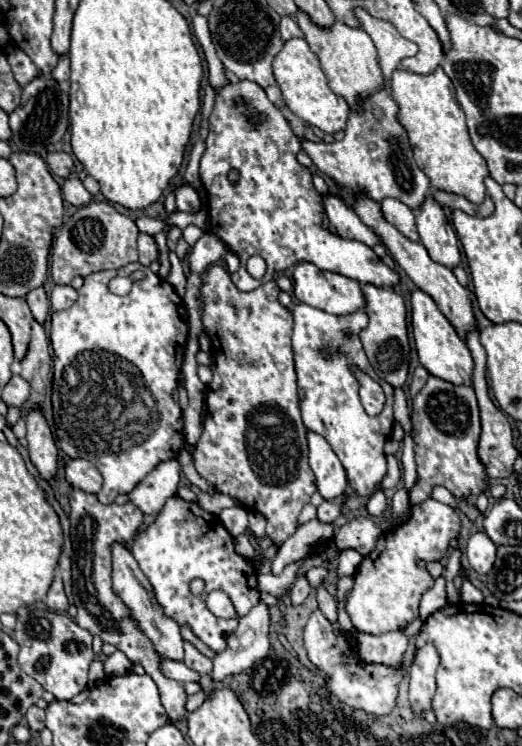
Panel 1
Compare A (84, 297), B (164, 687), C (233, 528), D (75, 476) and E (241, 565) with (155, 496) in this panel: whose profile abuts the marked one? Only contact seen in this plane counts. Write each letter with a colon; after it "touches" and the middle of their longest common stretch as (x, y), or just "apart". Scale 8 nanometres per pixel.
A: touches (149, 472)
B: touches (138, 508)
C: apart
D: apart
E: touches (163, 506)

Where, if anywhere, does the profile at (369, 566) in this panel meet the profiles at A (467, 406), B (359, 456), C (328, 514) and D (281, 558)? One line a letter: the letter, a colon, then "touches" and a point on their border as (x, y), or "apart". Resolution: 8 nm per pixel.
A: touches (421, 502)
B: apart
C: apart
D: apart

